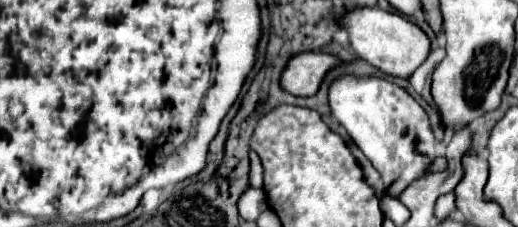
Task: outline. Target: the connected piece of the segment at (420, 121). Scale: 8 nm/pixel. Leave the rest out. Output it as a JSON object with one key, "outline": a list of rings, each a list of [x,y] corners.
{"outline":[[[344,76],[330,86],[328,102],[330,102],[332,116],[346,128],[348,136],[354,140],[354,144],[364,152],[364,156],[372,162],[372,166],[382,176],[384,190],[388,196],[398,198],[400,192],[404,192],[404,188],[410,186],[414,180],[428,176],[428,168],[436,158],[436,140],[428,122],[428,114],[404,88],[386,82],[382,78]]]}

